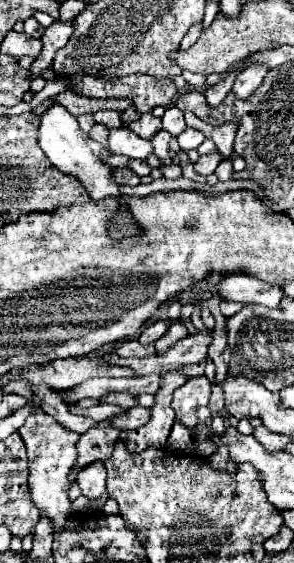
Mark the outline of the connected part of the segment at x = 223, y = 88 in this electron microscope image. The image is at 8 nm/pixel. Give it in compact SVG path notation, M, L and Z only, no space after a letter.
M239 68L237 72L233 70L233 72L229 72L227 76L225 76L225 80L221 80L219 84L215 84L215 86L209 86L207 88L207 92L205 92L205 96L207 96L207 102L209 102L209 106L211 108L215 108L227 94L229 94L229 90L231 90L231 86L233 86L233 80L237 78L237 74L241 72L243 68Z

